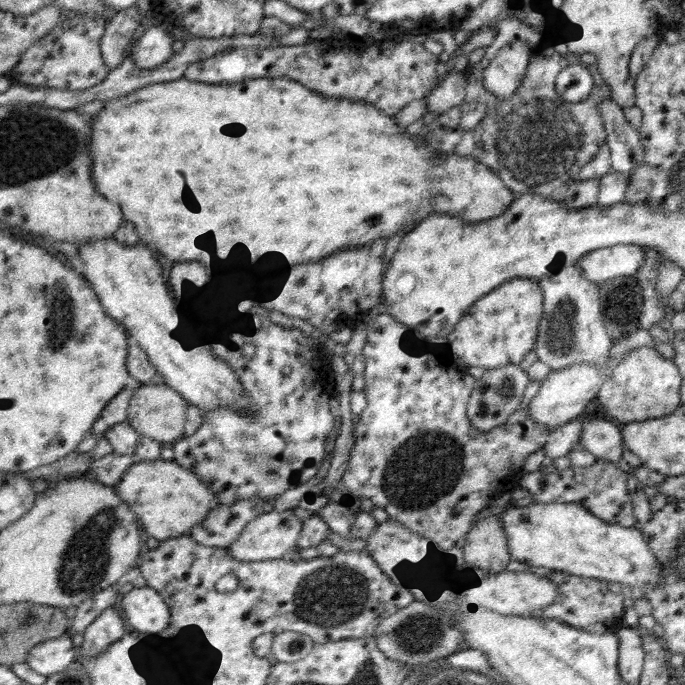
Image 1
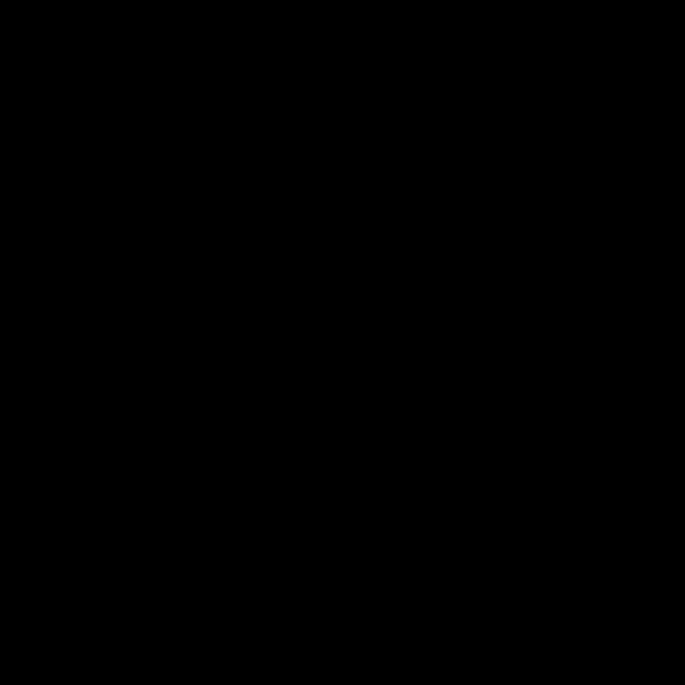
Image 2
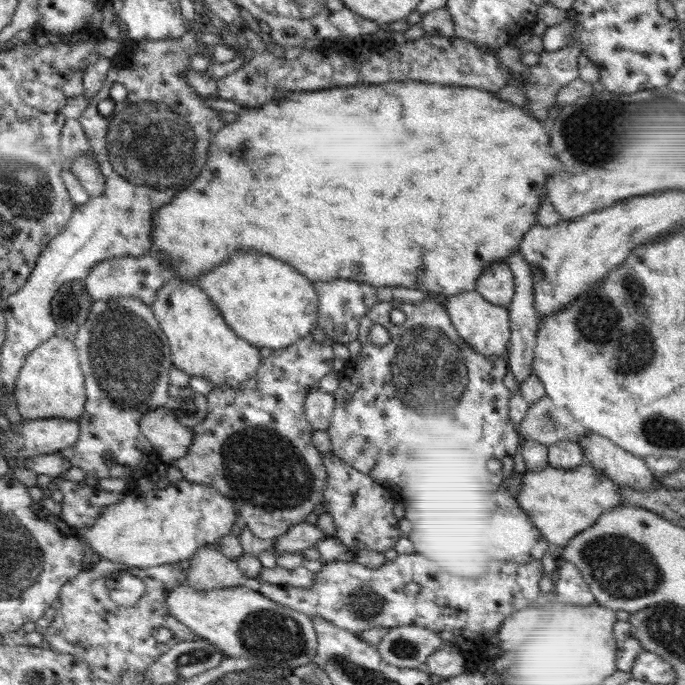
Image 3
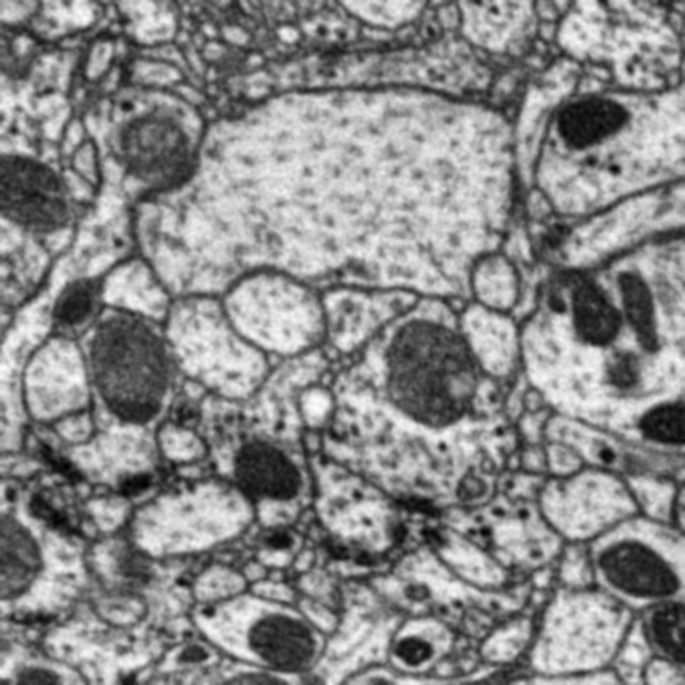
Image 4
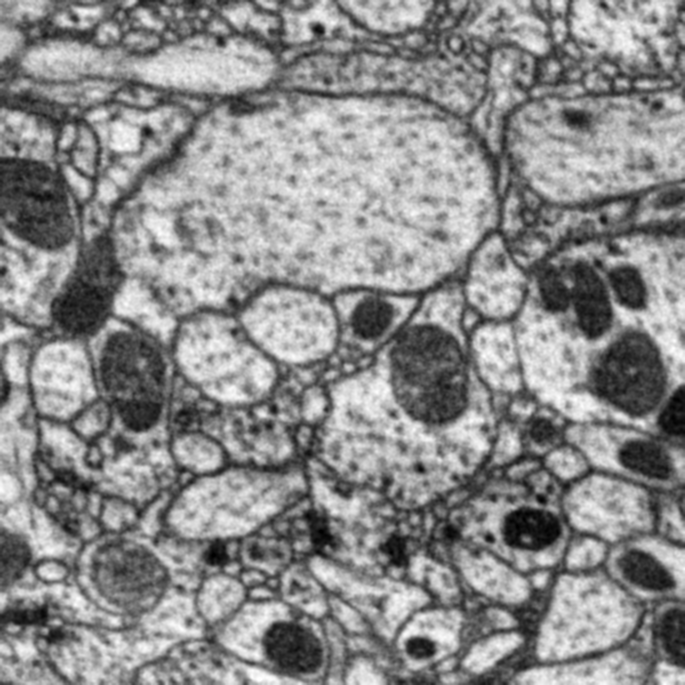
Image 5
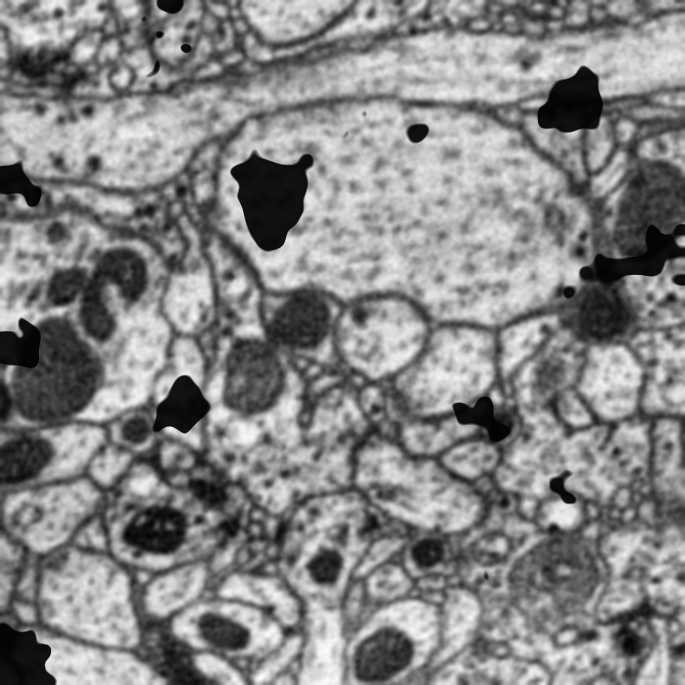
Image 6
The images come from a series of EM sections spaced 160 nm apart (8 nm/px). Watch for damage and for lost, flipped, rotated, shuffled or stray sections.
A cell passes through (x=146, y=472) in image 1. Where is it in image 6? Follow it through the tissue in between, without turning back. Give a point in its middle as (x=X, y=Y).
(x=64, y=507)

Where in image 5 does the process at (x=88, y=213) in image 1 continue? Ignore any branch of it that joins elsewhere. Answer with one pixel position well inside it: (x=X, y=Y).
(x=581, y=152)

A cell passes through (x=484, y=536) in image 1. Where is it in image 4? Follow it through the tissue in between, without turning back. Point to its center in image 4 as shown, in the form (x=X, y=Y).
(x=218, y=581)

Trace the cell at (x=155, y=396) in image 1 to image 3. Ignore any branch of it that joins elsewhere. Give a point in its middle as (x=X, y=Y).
(x=547, y=422)

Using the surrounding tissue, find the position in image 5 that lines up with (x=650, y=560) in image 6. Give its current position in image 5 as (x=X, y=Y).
(x=34, y=560)

